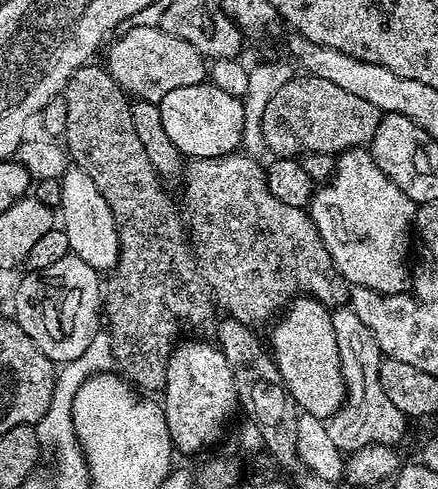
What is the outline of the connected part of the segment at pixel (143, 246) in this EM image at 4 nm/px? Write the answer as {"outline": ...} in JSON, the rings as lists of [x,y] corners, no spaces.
{"outline":[[[92,61],[85,67],[78,67],[73,73],[73,77],[69,77],[67,86],[61,92],[65,101],[65,110],[67,116],[69,116],[65,124],[67,130],[65,148],[70,162],[82,167],[85,173],[89,173],[89,177],[93,177],[97,189],[101,189],[101,197],[105,197],[105,201],[109,201],[109,209],[113,209],[113,217],[119,234],[119,263],[110,276],[110,279],[112,278],[111,292],[108,295],[106,292],[105,295],[105,327],[111,336],[111,357],[114,366],[118,368],[124,379],[140,388],[148,387],[148,389],[143,388],[148,392],[162,392],[163,384],[167,382],[167,362],[171,352],[175,350],[177,340],[180,338],[179,323],[188,323],[191,327],[201,326],[215,311],[211,299],[217,306],[224,307],[227,310],[224,312],[230,318],[248,325],[267,322],[267,324],[270,324],[280,314],[281,309],[286,308],[288,303],[293,302],[299,296],[321,301],[328,309],[336,309],[335,307],[341,306],[342,303],[344,306],[348,302],[349,284],[344,279],[343,274],[335,268],[333,257],[329,257],[329,249],[325,249],[325,241],[321,241],[321,233],[317,233],[315,222],[311,219],[310,214],[304,208],[285,205],[285,201],[277,201],[277,197],[273,197],[273,193],[269,193],[264,164],[262,162],[259,164],[258,158],[246,153],[232,153],[212,159],[191,159],[186,164],[181,176],[181,183],[183,183],[183,207],[187,210],[187,227],[191,230],[190,243],[187,240],[187,231],[183,228],[182,221],[175,216],[175,203],[171,200],[170,193],[163,188],[165,186],[164,180],[160,178],[158,172],[150,164],[148,154],[145,153],[145,148],[141,145],[136,130],[133,129],[133,121],[130,120],[131,103],[128,96],[117,85],[117,81],[113,81],[113,77],[107,72],[106,66],[99,64],[98,67],[97,64],[98,62]]]}

